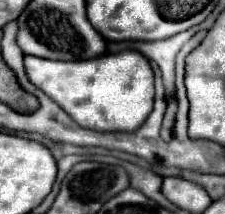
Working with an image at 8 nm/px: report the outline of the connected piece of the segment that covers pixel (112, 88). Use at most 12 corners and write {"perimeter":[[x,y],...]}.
{"perimeter":[[138,51],[26,55],[28,79],[84,129],[136,131],[154,105]]}

